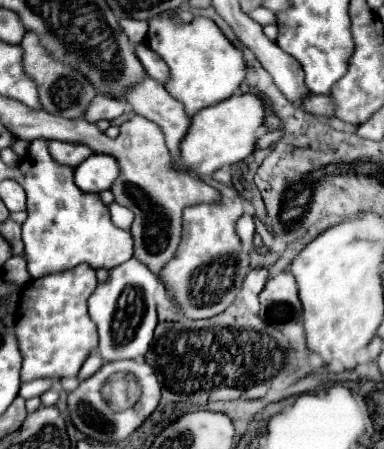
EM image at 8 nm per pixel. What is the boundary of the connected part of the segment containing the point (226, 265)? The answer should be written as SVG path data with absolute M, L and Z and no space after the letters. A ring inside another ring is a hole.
M206 180L220 190L220 204L200 204L184 210L184 236L168 266L162 270L160 280L170 288L184 316L198 320L224 312L236 298L242 280L250 272L248 256L240 250L240 238L236 236L234 224L244 212L240 194L232 186Z

